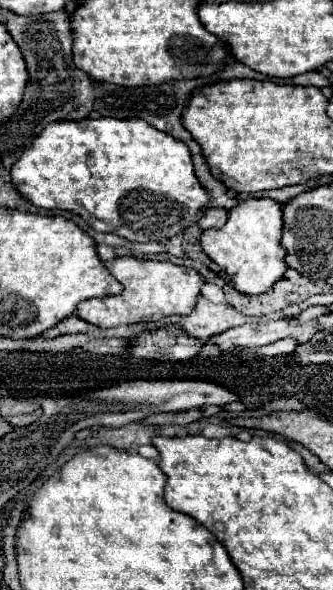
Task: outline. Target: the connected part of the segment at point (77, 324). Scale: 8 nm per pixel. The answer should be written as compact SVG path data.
M70 315L70 317L66 317L64 321L60 321L56 327L44 331L42 337L52 339L52 337L58 337L58 335L68 335L68 333L86 333L86 331L90 331L90 323L86 323L84 319L80 319L80 317L76 317L76 315Z

